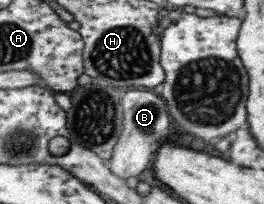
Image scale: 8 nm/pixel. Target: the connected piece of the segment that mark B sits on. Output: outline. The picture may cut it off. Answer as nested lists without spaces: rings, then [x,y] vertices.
[[[128,88],[122,91],[120,100],[123,124],[121,133],[113,146],[111,157],[107,161],[107,168],[114,176],[122,179],[138,176],[153,158],[157,144],[168,134],[170,118],[164,100],[157,91],[145,88]]]

